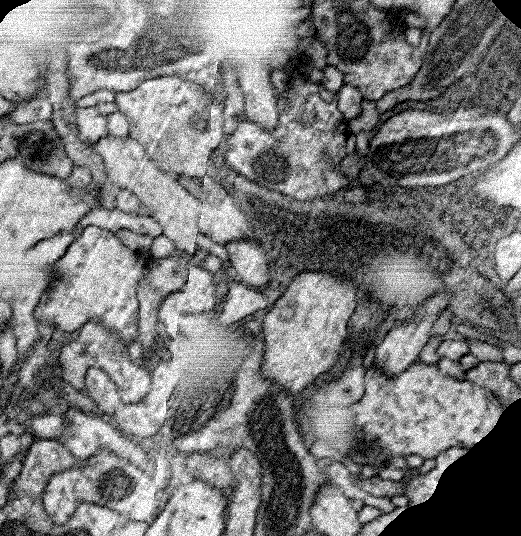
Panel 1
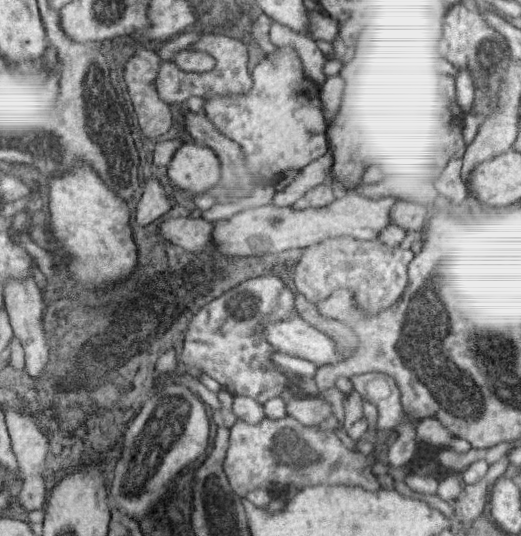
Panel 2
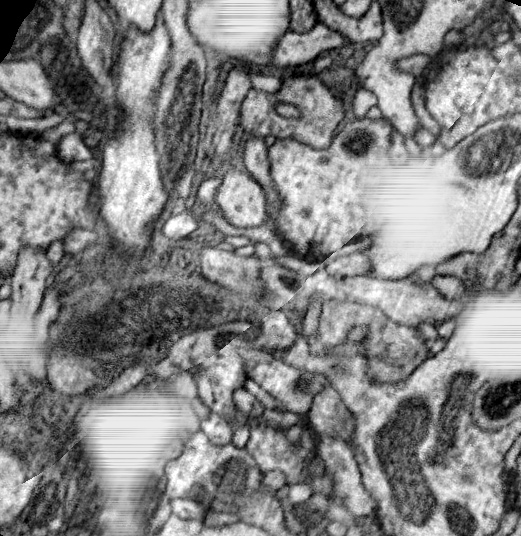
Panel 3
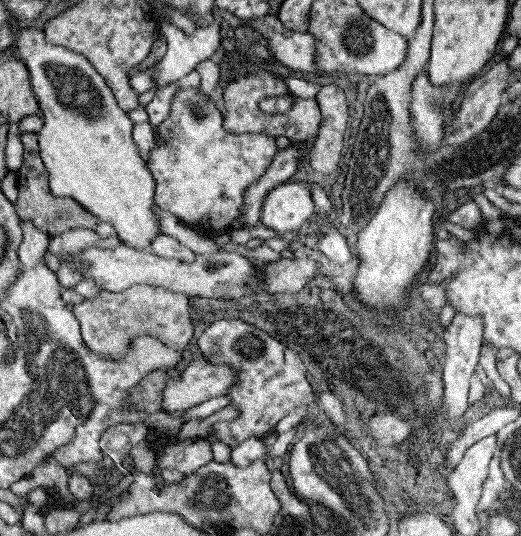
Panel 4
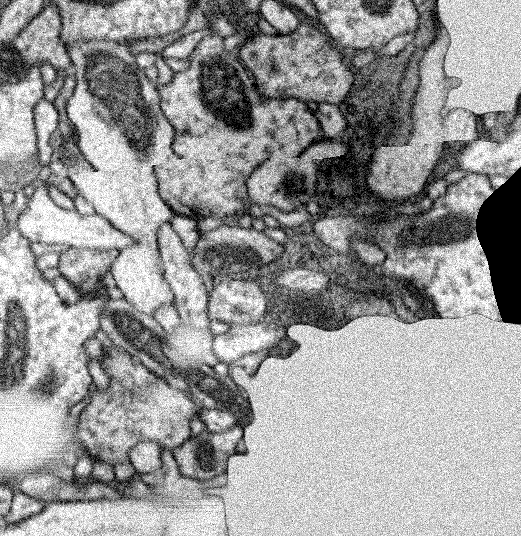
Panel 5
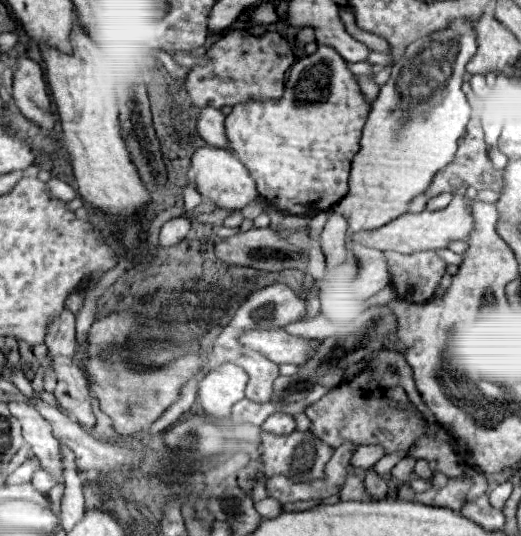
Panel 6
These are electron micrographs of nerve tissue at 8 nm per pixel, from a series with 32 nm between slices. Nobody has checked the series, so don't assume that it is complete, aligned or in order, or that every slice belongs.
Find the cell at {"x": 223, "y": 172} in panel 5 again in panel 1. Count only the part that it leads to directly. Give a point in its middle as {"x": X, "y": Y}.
{"x": 97, "y": 278}

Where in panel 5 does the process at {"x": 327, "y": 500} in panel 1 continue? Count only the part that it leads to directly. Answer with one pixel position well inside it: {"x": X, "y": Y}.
{"x": 497, "y": 152}

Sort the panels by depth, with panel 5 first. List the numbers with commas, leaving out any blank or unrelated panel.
5, 6, 3, 4, 2, 1

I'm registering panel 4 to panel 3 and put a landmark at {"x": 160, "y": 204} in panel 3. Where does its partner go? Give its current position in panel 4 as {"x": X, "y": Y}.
{"x": 364, "y": 237}

